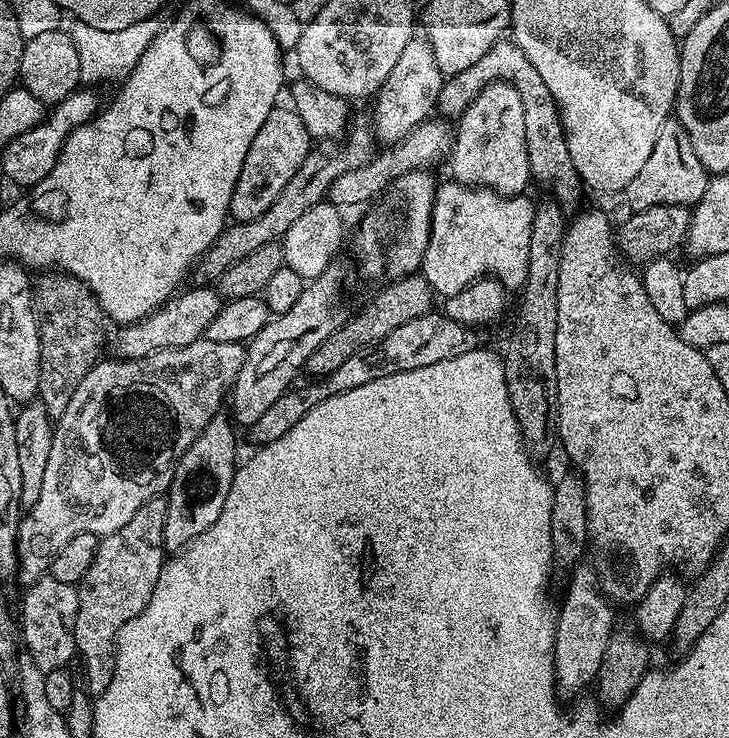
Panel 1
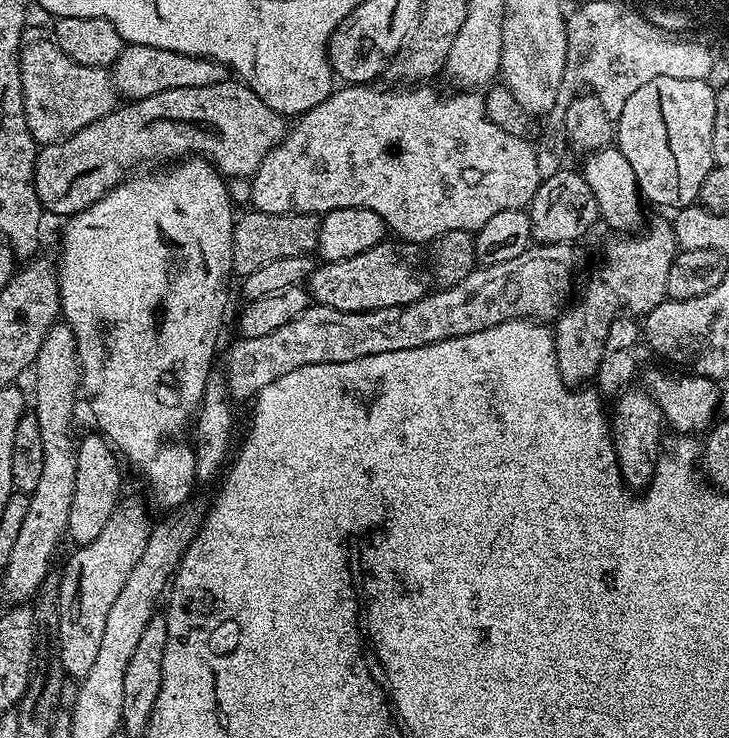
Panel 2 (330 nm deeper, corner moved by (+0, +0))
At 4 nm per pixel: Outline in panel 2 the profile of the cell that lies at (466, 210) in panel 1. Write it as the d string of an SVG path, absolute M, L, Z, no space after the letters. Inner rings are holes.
M350 84L337 87L318 106L306 110L302 115L295 117L296 124L287 129L283 140L278 141L262 158L262 166L258 166L256 173L250 177L252 181L251 207L257 212L266 214L295 214L298 212L310 212L323 214L330 210L342 210L343 208L365 208L374 210L384 219L385 225L397 232L395 235L401 241L409 244L427 245L436 237L446 234L450 230L462 230L463 232L476 233L494 214L502 214L502 210L527 209L532 203L534 194L538 190L541 178L538 172L535 147L527 139L506 134L501 127L496 126L487 116L484 97L476 90L456 90L453 96L443 96L440 92L428 88L432 86L404 86L408 88L376 88L367 84Z

